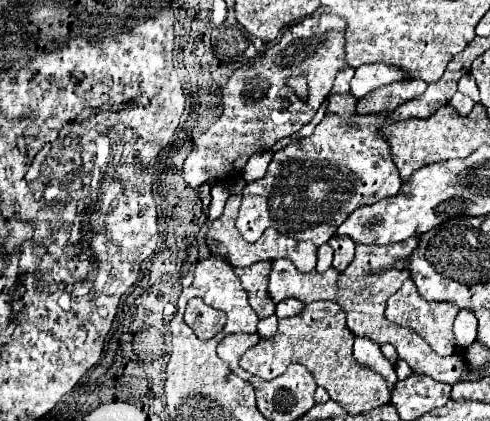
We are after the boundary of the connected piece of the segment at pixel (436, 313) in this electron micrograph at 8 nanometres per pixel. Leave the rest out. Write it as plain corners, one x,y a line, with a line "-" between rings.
406,280
402,284
402,288
398,292
394,292
392,298
388,298
388,308
386,308
386,318
394,324
412,328
418,336
422,336
430,348
438,354
438,356
452,356
458,354
462,360
465,360
462,348
456,344
454,340
454,332
452,332
452,324
456,320
458,308
456,304
448,304
448,302
428,302
418,294
418,288
414,286
412,280

